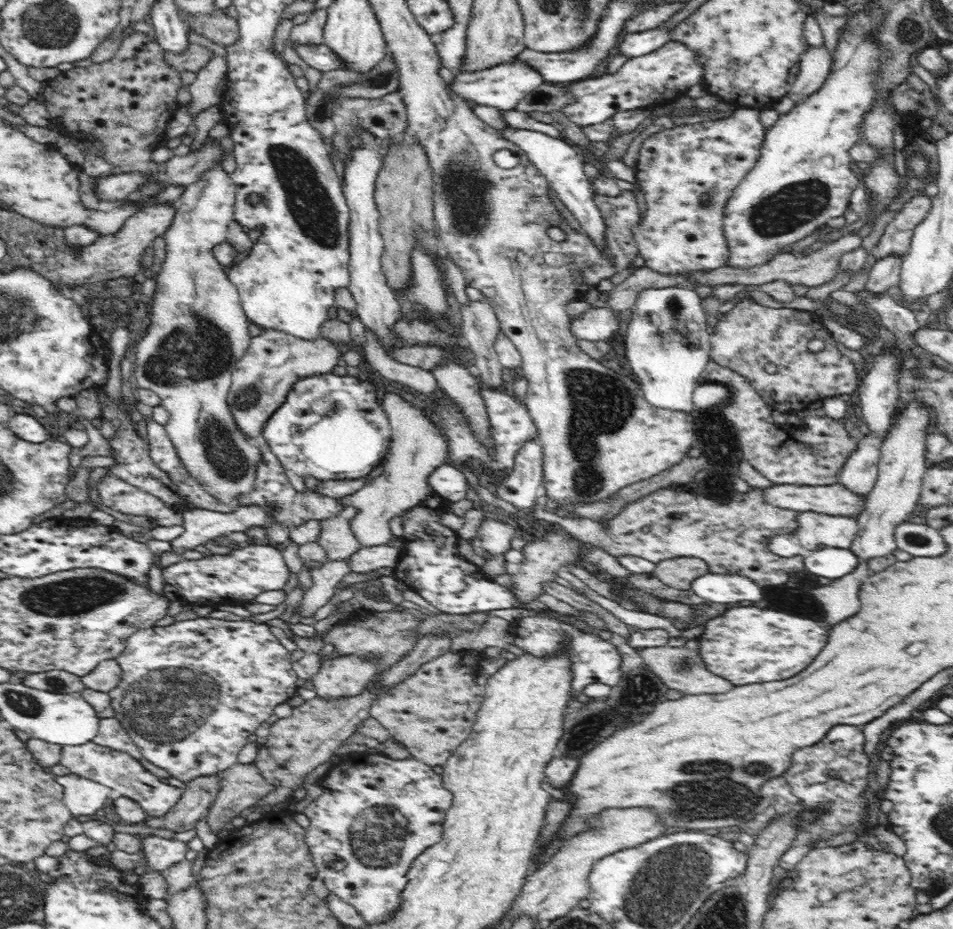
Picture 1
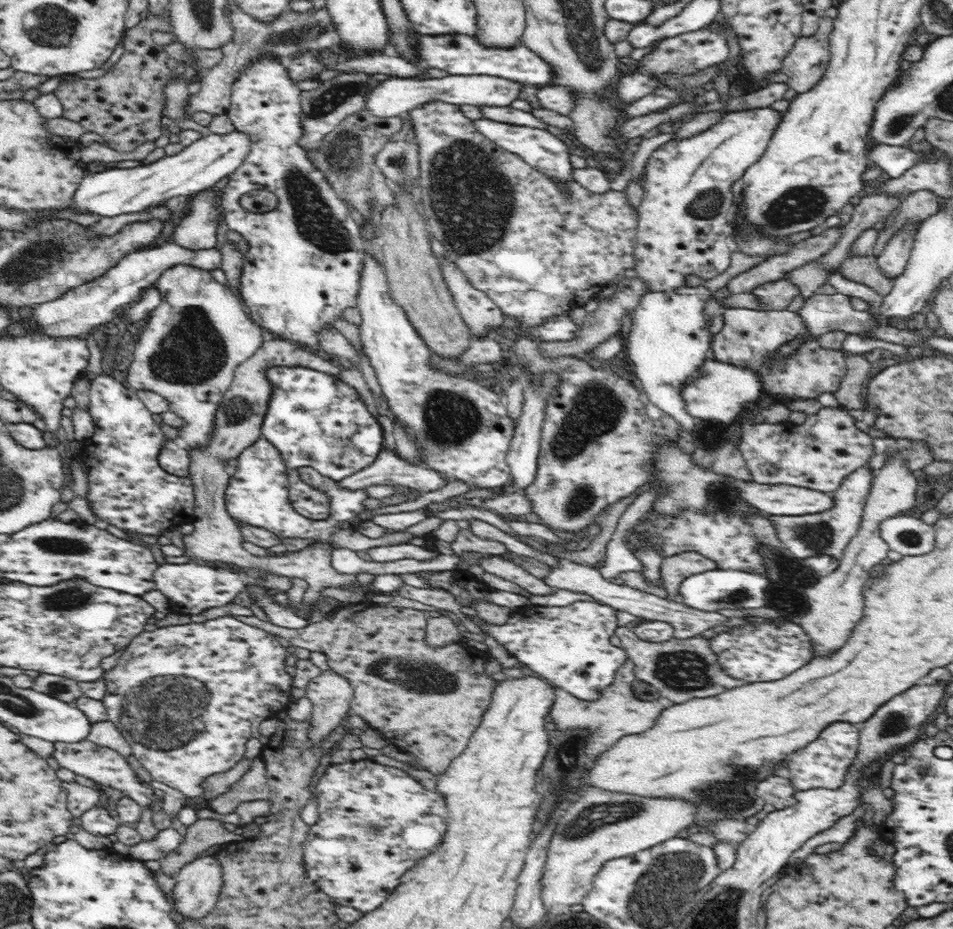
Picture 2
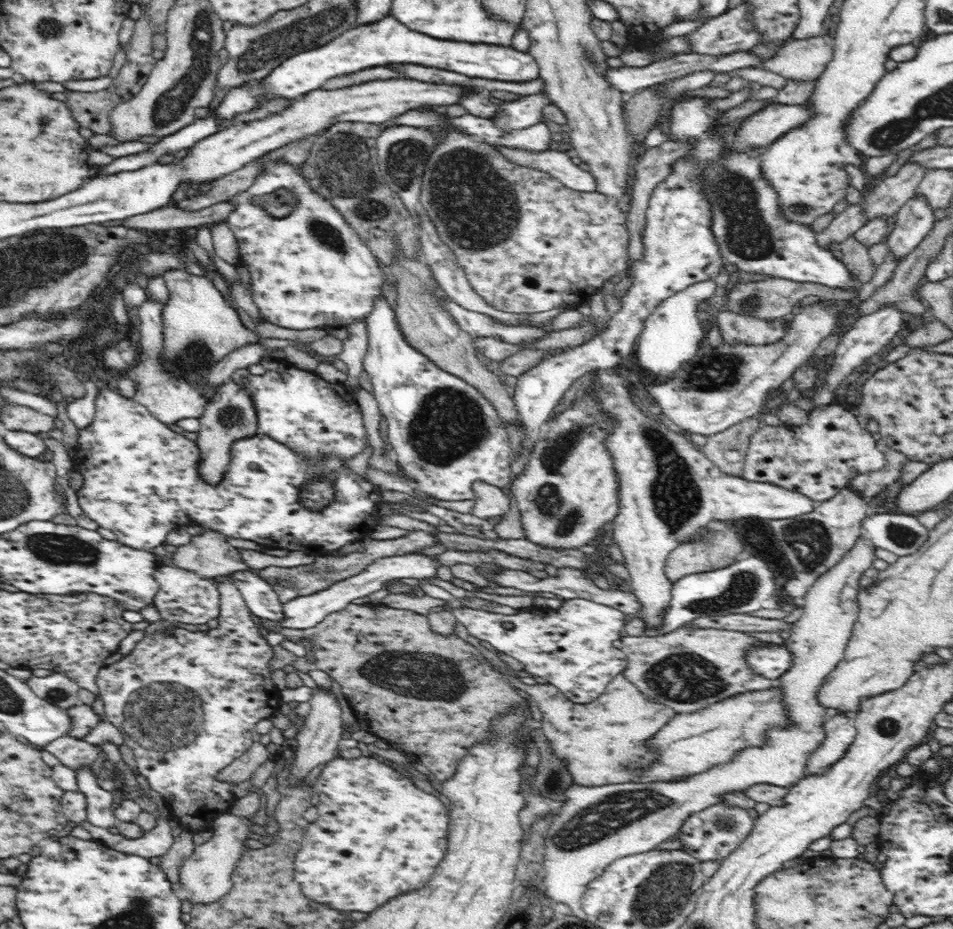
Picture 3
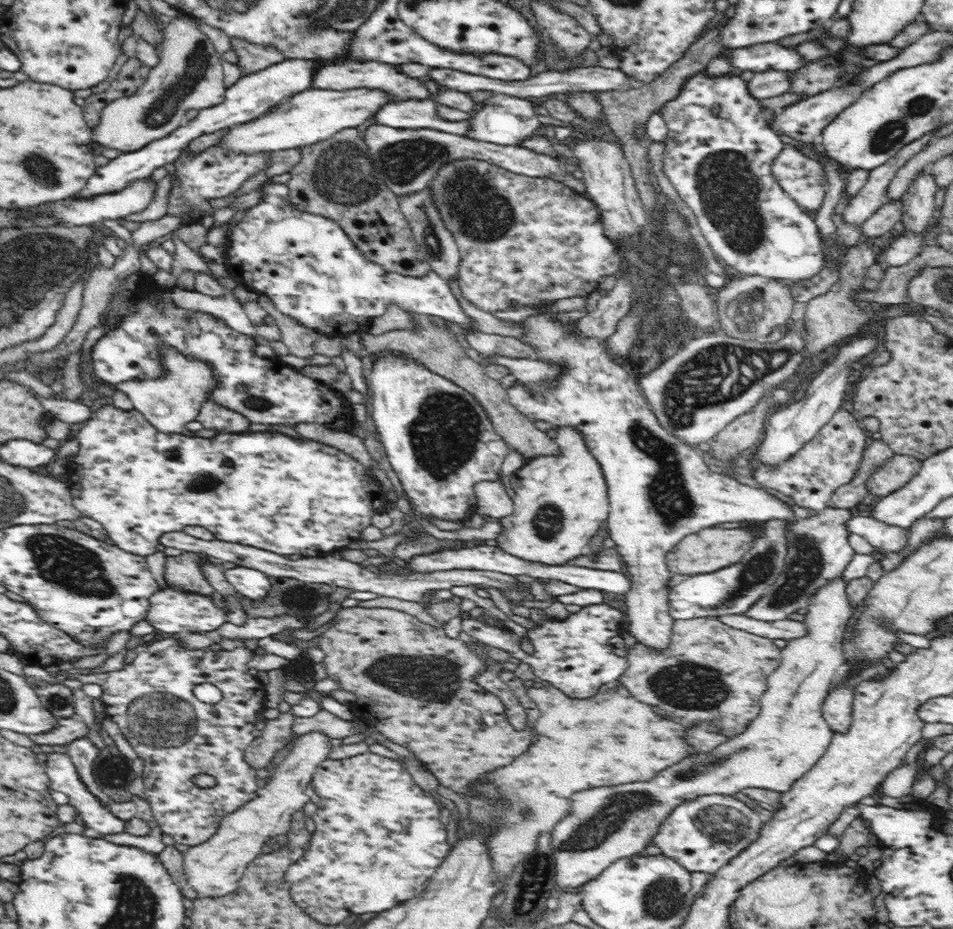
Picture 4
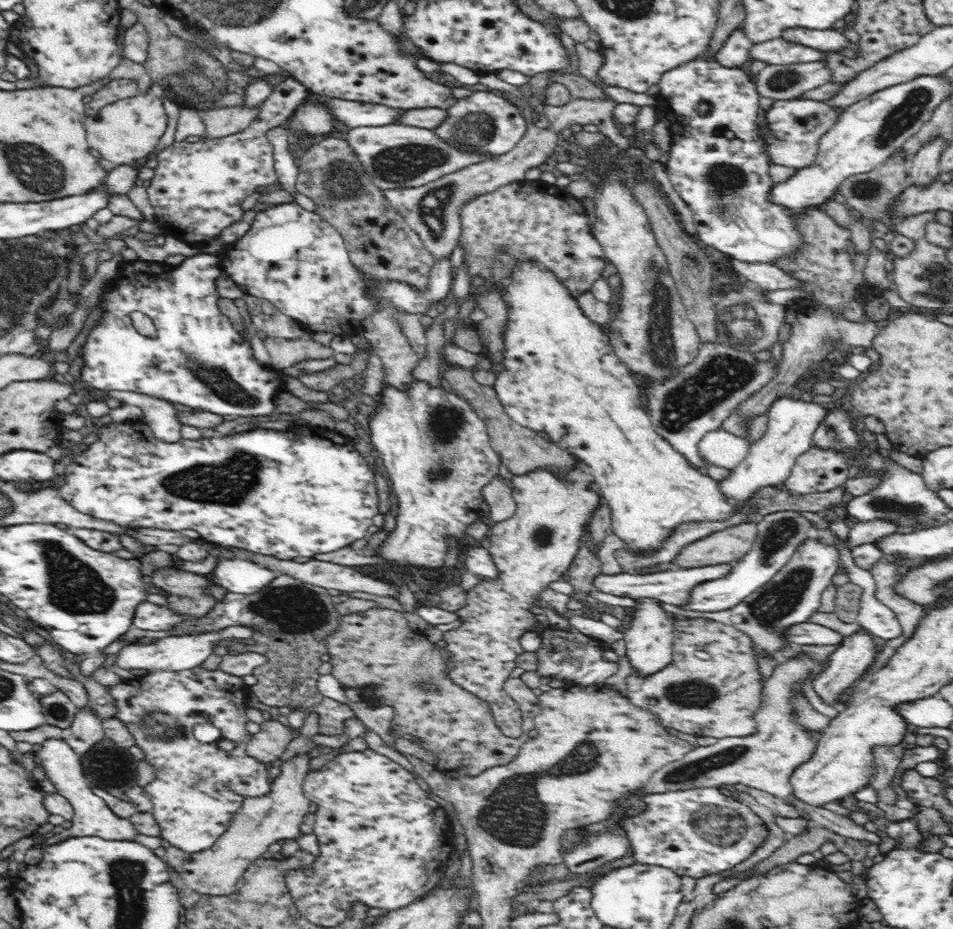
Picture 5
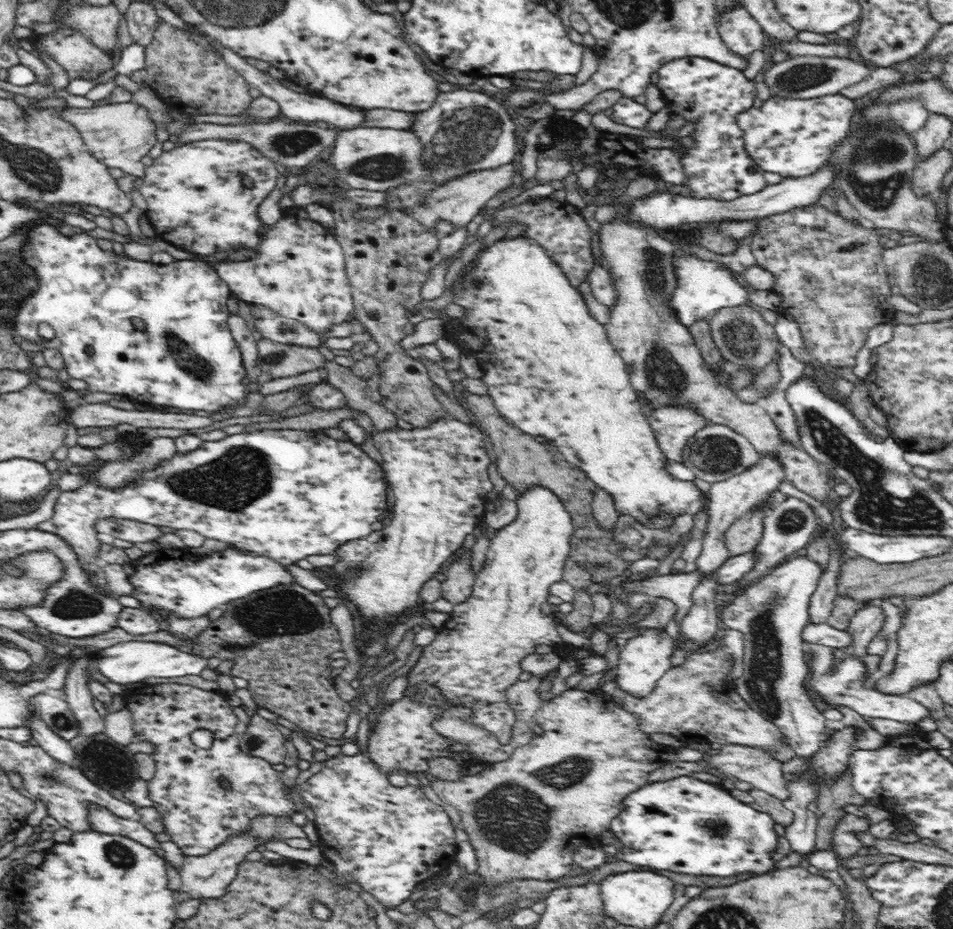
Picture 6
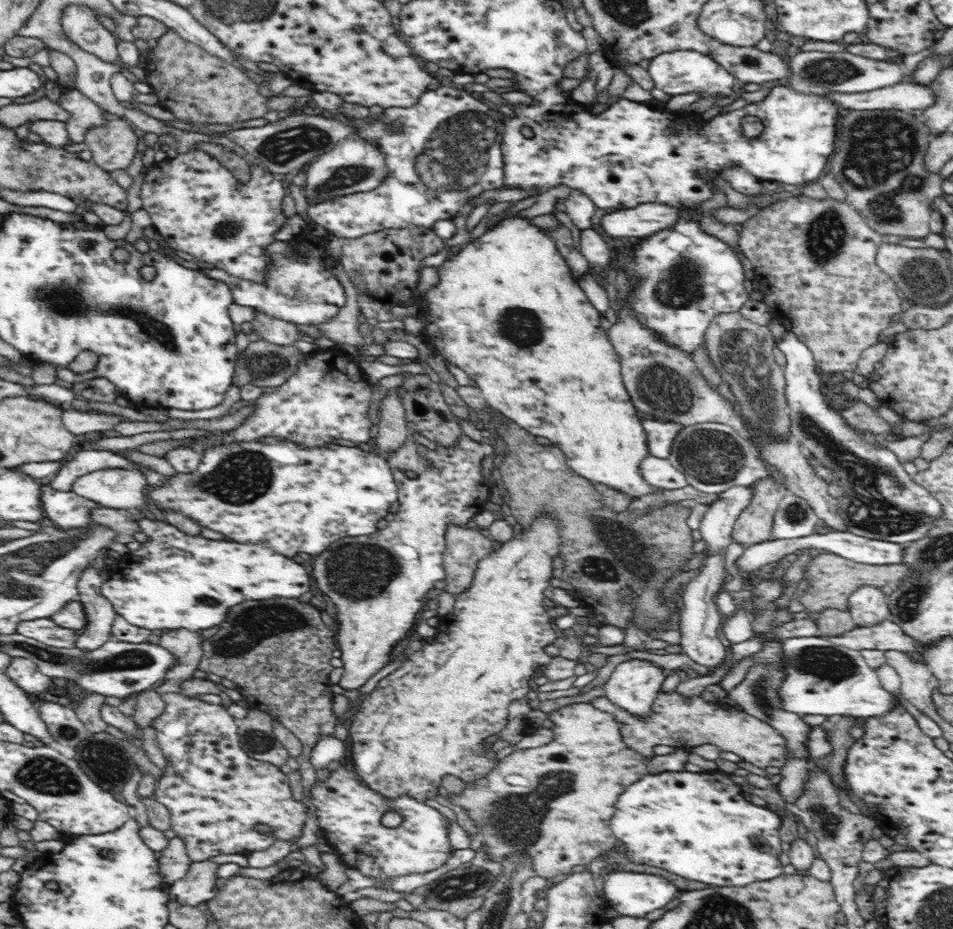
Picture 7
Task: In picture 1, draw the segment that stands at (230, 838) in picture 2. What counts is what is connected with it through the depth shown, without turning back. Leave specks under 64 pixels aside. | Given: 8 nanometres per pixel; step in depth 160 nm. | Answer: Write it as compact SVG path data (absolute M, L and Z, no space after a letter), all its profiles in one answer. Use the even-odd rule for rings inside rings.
M237 763L215 776L220 777L220 790L207 816L209 829L215 835L226 828L226 822L238 817L242 810L255 806L275 789L254 764Z

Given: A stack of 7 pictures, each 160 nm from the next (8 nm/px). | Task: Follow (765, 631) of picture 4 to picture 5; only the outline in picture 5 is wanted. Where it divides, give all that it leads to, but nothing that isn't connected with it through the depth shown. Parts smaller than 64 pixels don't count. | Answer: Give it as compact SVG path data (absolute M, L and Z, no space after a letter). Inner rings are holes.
M808 621L793 624L792 628L788 628L784 633L784 639L794 647L802 645L838 645L845 640L838 632Z

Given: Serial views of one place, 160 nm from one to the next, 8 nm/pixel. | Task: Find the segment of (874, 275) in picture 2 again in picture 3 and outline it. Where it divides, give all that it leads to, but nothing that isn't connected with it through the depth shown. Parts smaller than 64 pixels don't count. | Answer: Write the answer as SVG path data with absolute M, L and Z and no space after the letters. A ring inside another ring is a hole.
M853 236L846 238L839 246L842 251L841 261L847 269L855 276L859 284L868 283L876 269L872 258L868 255L868 248Z

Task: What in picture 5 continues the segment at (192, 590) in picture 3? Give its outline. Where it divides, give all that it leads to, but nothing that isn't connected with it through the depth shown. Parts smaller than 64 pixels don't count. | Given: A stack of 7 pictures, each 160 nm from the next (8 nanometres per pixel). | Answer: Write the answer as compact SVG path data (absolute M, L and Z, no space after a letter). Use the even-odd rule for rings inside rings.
M144 601L136 606L132 626L144 631L174 631L180 622L185 622L184 615L178 615L174 609Z

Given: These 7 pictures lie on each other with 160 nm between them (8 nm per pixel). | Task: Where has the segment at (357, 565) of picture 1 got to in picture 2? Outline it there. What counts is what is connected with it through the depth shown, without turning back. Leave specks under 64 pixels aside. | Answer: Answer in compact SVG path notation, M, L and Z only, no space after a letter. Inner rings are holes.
M410 543L374 547L365 550L374 562L392 562L402 559L430 560L440 553L434 546L418 546Z

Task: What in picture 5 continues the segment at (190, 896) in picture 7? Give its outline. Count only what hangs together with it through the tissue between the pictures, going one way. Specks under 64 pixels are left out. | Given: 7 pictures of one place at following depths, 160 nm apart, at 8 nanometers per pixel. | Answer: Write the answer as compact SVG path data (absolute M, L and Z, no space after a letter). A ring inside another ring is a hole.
M298 753L280 766L280 776L271 781L270 790L259 797L244 796L244 802L226 832L206 850L186 853L181 877L187 887L206 896L226 896L234 893L240 878L254 860L259 859L268 846L280 839L299 839L302 837L300 824L308 814L310 799L304 796L302 784L309 774L310 757L308 753Z

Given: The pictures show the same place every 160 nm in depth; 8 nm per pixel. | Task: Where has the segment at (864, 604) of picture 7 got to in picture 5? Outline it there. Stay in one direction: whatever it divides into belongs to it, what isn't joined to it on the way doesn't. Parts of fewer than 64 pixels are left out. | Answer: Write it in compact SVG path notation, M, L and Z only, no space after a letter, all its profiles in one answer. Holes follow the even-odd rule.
M863 628L845 638L830 656L825 672L813 679L814 691L826 704L838 707L839 697L875 664L878 652L871 635Z

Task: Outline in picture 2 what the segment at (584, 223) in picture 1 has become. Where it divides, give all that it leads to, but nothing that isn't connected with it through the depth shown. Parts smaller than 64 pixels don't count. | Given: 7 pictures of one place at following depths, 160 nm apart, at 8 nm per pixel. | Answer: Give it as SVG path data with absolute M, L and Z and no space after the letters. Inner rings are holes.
M484 117L484 120L476 120L474 125L476 125L476 129L482 135L488 138L489 143L495 143L499 149L521 157L523 161L536 169L538 173L542 172L542 175L546 175L554 185L562 185L564 187L565 183L574 182L573 171L575 169L570 163L571 154L564 140L556 137L556 131L550 133L544 129L496 122L486 117Z

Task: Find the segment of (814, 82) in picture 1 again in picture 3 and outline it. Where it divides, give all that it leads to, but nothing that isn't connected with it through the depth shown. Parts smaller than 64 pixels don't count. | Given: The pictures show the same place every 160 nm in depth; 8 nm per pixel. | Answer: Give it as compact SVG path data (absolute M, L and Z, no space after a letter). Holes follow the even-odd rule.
M832 31L826 35L816 36L814 38L805 38L802 40L792 38L785 45L782 45L777 53L766 59L759 68L776 72L786 78L786 80L797 80L798 82L810 82L810 80L817 80L824 72L828 61L833 57L834 37Z

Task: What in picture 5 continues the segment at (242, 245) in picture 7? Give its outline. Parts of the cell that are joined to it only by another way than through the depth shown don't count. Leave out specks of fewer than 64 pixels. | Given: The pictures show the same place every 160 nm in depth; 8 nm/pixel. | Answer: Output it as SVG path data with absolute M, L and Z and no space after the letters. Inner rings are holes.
M286 78L274 86L257 117L242 132L198 142L174 141L158 153L158 167L146 188L160 229L192 246L201 246L240 221L244 214L240 204L256 188L277 182L274 148L266 132L285 123L309 93L301 82Z

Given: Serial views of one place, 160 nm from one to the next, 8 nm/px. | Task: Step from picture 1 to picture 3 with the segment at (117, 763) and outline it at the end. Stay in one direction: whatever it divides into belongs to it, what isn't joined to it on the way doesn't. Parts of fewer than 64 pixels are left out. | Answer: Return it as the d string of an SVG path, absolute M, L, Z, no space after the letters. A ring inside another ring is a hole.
M63 736L48 743L45 748L60 760L60 763L74 771L90 767L98 758L98 745L90 744L84 739Z

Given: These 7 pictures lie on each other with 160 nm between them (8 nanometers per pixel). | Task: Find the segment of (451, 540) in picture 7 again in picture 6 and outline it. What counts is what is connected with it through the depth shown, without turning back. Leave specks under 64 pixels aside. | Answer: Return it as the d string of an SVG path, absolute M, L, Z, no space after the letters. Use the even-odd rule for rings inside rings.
M471 549L444 571L447 578L441 582L441 598L452 602L452 604L460 604L470 598L476 574L469 563L470 559Z

